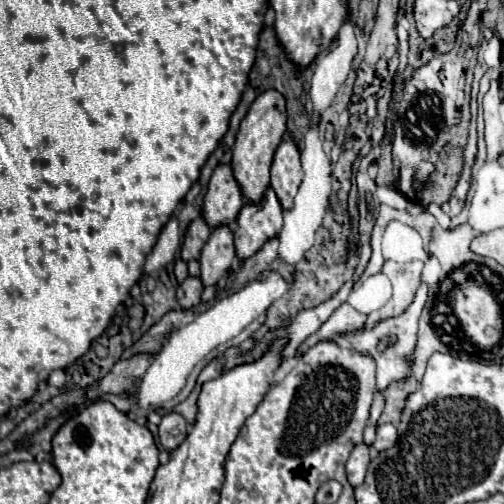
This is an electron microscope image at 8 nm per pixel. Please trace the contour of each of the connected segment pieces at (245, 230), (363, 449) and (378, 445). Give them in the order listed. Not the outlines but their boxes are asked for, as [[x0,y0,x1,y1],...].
[[233,188,283,260],[347,444,371,488],[373,424,399,452]]

